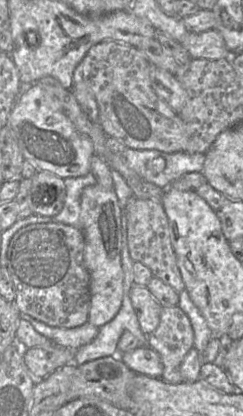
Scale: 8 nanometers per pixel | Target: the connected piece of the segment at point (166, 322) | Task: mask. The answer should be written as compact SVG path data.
M178 305L162 307L159 325L147 340L147 346L161 357L162 380L172 384L183 381L180 366L193 344L194 332L186 313Z

